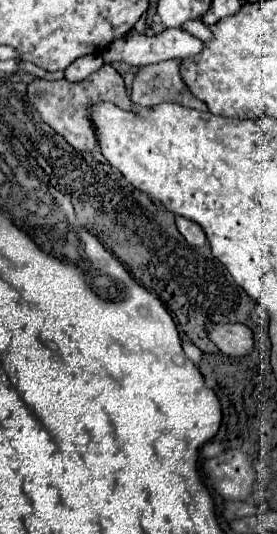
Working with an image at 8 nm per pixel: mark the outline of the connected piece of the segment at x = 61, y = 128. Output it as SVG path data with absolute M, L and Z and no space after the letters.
M103 64L97 72L81 82L35 78L27 86L27 98L31 106L35 106L35 110L41 114L43 122L59 132L79 152L93 152L95 148L99 148L99 140L95 138L95 124L91 124L91 108L97 102L113 102L127 112L137 112L127 96L123 78L111 64Z

